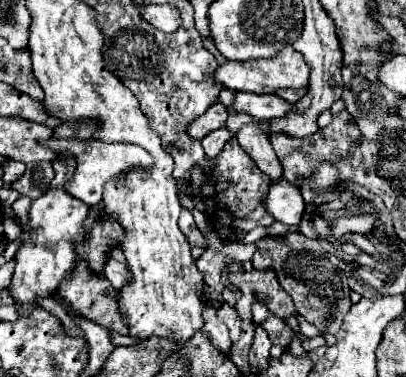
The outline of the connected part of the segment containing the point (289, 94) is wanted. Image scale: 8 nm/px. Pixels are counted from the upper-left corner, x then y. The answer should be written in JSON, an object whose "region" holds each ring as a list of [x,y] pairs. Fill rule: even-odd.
{"region":[[[308,86],[302,89],[279,89],[277,90],[276,94],[283,98],[284,100],[288,101],[289,103],[295,104],[299,101],[307,92]]]}

